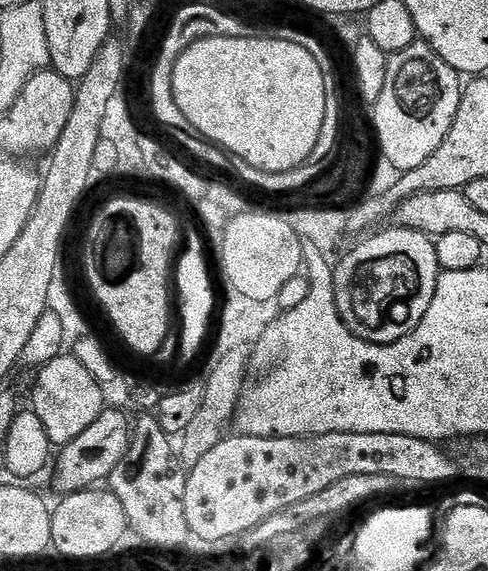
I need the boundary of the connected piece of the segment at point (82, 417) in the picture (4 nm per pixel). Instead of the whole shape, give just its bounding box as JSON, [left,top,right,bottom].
[29,353,104,449]

